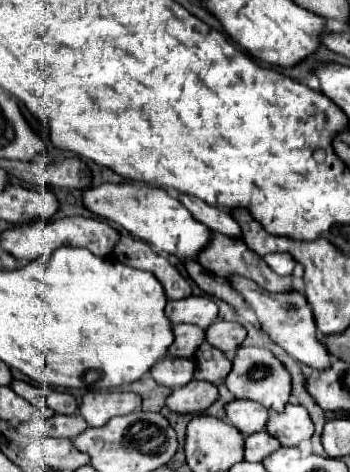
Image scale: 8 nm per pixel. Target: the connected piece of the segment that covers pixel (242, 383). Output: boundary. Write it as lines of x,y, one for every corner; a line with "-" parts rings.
238,348
234,358
232,358
232,370
226,376
226,388
236,396
236,398
250,398
260,402
264,408
272,410
282,410
284,404
290,398
290,376
282,368
282,364
274,358
270,350
264,348

